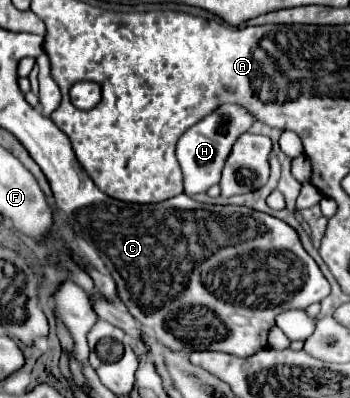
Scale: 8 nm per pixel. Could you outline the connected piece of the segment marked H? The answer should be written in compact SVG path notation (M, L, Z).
M221 105L217 111L213 111L211 115L207 115L205 119L201 119L197 125L193 125L183 133L183 137L177 143L177 161L183 171L183 183L187 195L205 193L211 185L219 183L221 169L231 153L233 143L241 133L245 133L251 127L253 121L255 121L253 115L239 105Z

